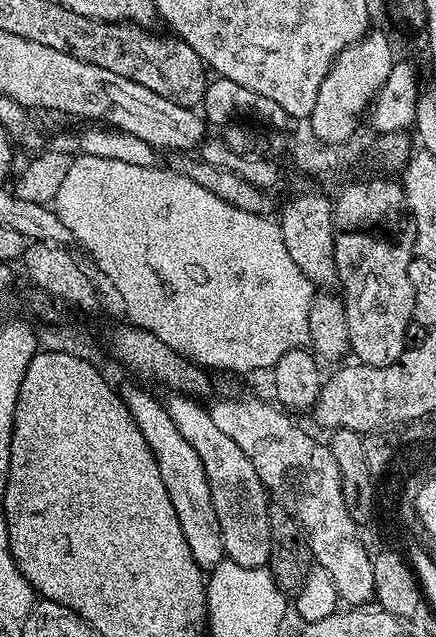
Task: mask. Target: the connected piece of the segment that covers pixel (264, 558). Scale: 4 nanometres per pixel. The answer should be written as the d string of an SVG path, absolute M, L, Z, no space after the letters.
M170 393L164 399L171 420L175 420L175 428L183 432L187 442L199 452L203 460L203 470L207 472L207 488L211 488L211 500L215 504L215 516L219 516L219 532L223 532L225 558L235 564L243 564L243 568L256 570L268 567L271 556L271 528L269 527L269 507L271 495L259 480L259 472L255 472L255 464L211 420L208 409L200 401L185 394Z

